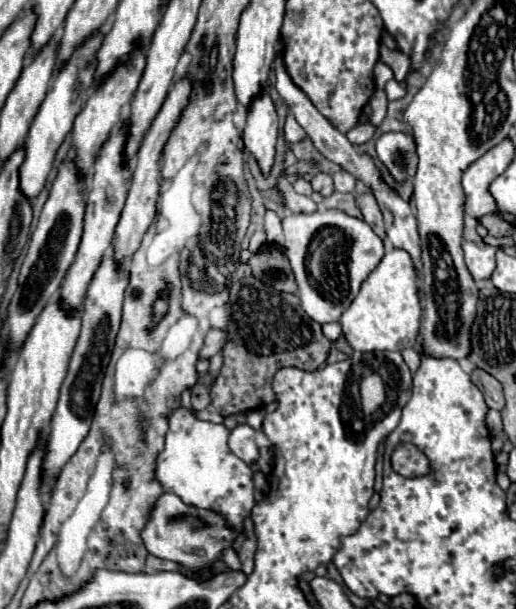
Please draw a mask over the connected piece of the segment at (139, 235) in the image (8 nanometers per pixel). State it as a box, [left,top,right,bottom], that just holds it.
[113,77,191,269]

